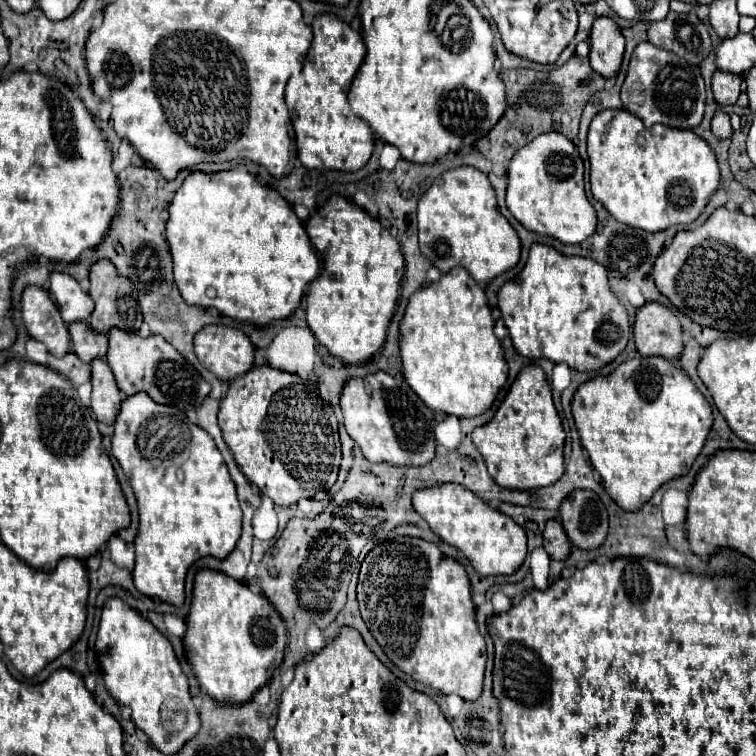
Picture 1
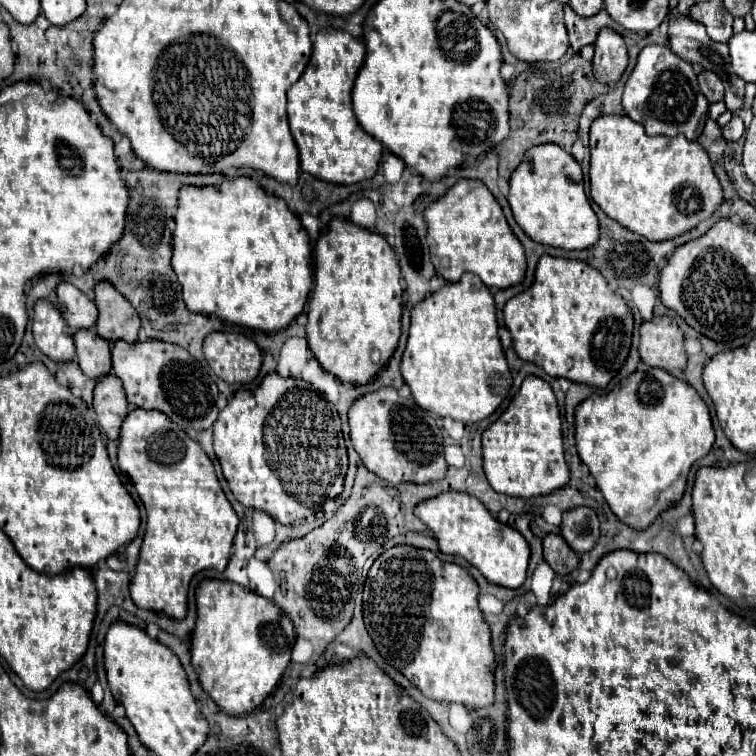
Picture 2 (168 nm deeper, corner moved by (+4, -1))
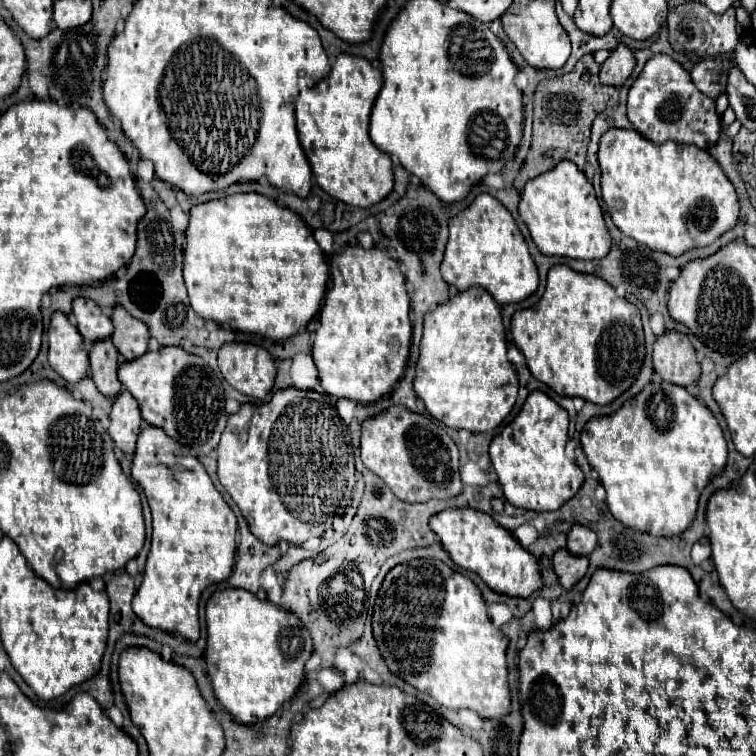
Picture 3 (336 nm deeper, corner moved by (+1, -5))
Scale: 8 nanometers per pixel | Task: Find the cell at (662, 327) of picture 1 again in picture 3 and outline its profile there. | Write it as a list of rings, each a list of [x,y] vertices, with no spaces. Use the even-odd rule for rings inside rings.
[[[666,332],[654,344],[654,372],[670,384],[692,386],[700,378],[700,362],[688,340],[680,332]]]

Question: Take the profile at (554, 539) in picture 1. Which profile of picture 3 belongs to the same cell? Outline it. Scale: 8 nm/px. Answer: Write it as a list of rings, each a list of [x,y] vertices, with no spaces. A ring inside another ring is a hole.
[[[566,548],[558,550],[554,554],[554,572],[564,586],[564,590],[570,590],[588,570],[588,558],[586,556],[570,556]]]

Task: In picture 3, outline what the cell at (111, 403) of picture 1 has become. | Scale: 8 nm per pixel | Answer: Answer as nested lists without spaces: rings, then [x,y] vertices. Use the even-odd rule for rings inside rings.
[[[122,392],[112,406],[108,432],[124,454],[134,454],[140,426],[142,426],[142,416],[138,402],[134,400],[134,396],[130,396],[130,392]]]

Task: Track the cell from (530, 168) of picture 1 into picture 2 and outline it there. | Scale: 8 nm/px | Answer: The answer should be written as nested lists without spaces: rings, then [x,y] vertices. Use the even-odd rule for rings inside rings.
[[[537,144],[525,152],[509,178],[507,200],[515,222],[535,242],[563,250],[585,250],[599,240],[599,222],[585,196],[581,166],[559,144]]]

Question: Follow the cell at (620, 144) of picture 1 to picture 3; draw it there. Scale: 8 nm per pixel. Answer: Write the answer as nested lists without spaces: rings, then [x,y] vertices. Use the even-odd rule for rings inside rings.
[[[610,128],[598,150],[598,162],[602,170],[602,198],[608,204],[608,212],[622,234],[648,246],[650,250],[680,256],[686,250],[710,246],[724,232],[732,230],[738,222],[738,196],[732,182],[726,178],[720,164],[706,152],[686,144],[650,144],[636,130]]]

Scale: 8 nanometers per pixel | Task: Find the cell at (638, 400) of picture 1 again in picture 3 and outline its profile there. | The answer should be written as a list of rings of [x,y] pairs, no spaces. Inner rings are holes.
[[[650,382],[634,400],[626,402],[616,414],[592,418],[582,432],[582,448],[590,466],[598,472],[600,484],[606,488],[606,502],[616,520],[650,532],[652,536],[682,534],[696,516],[702,490],[726,468],[728,448],[722,428],[714,414],[686,388],[666,382]]]

